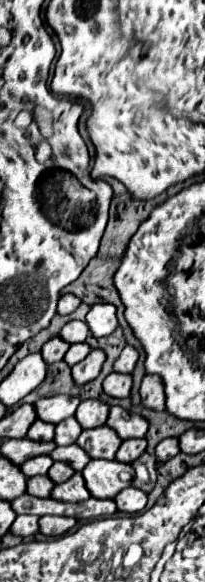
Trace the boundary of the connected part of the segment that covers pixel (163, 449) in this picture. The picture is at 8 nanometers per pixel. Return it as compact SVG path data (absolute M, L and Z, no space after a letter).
M164 438L164 440L156 446L158 462L166 462L166 460L170 460L170 458L174 458L178 452L180 452L178 438Z

